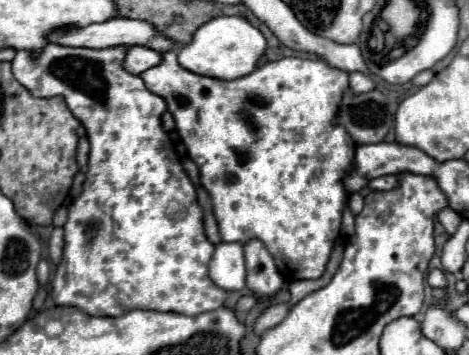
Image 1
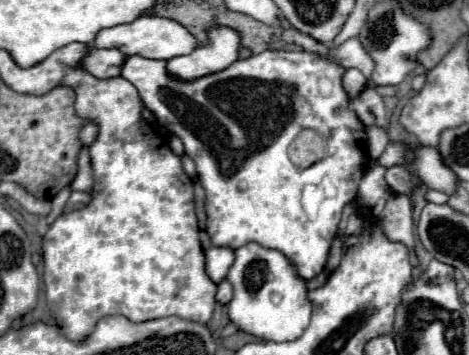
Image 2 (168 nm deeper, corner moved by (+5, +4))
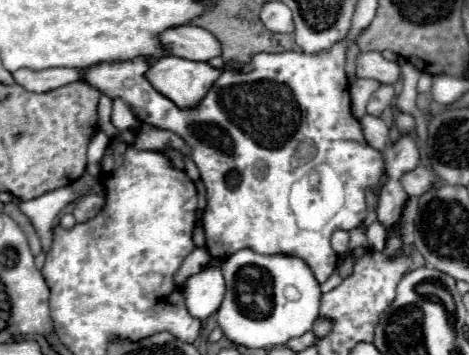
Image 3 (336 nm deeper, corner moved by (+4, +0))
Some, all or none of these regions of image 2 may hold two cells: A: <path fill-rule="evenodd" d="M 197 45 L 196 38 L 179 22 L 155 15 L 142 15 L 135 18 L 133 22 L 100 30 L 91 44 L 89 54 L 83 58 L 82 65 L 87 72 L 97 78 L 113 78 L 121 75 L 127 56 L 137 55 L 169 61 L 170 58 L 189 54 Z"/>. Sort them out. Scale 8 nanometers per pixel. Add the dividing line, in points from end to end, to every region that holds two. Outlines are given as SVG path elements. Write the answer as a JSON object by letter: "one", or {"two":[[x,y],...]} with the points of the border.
{"A":{"two":[[91,47],[116,47],[126,56]]}}

